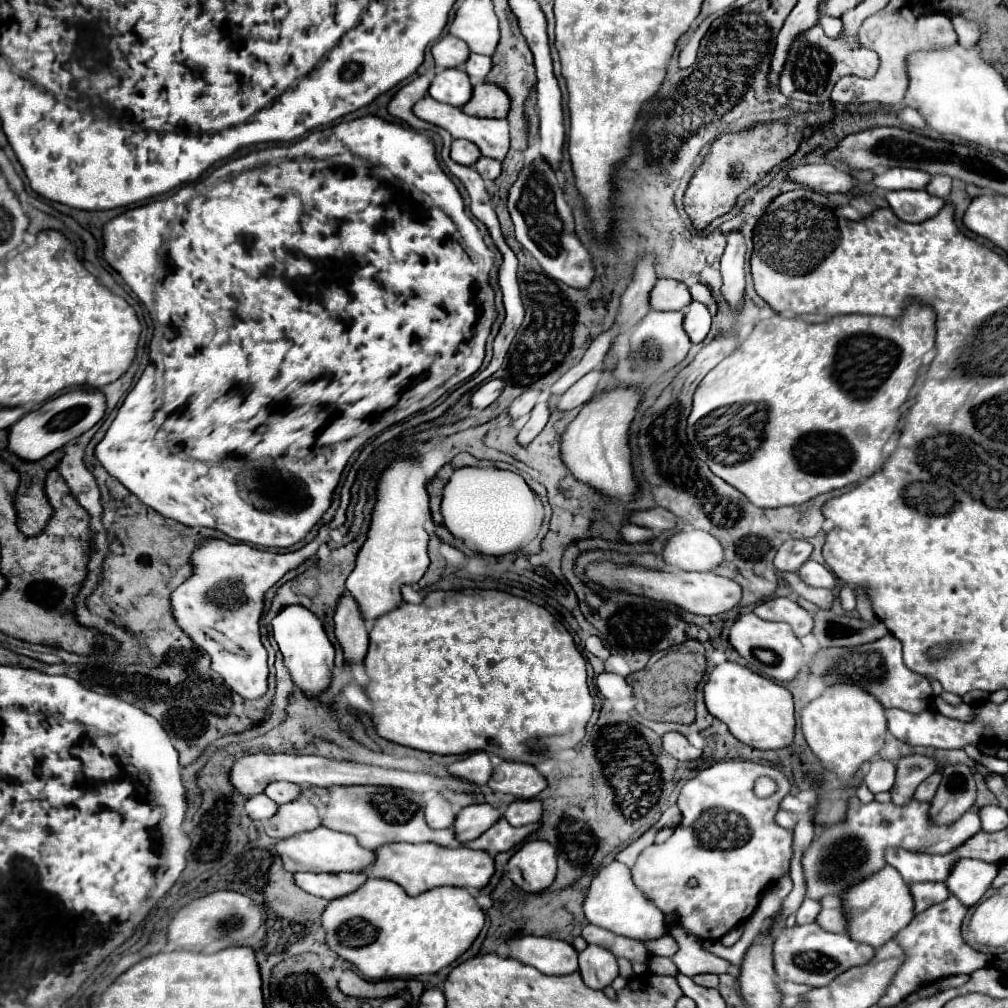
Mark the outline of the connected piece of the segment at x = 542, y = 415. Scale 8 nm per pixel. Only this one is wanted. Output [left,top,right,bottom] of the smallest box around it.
[517,400,549,446]

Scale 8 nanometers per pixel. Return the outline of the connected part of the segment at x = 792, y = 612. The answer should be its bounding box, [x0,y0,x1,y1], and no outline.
[753,598,813,638]

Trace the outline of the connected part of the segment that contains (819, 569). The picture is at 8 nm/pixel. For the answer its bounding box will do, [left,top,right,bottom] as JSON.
[797,560,835,588]

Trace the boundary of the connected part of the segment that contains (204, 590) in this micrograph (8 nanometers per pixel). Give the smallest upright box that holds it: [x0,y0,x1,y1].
[169,128,523,700]

